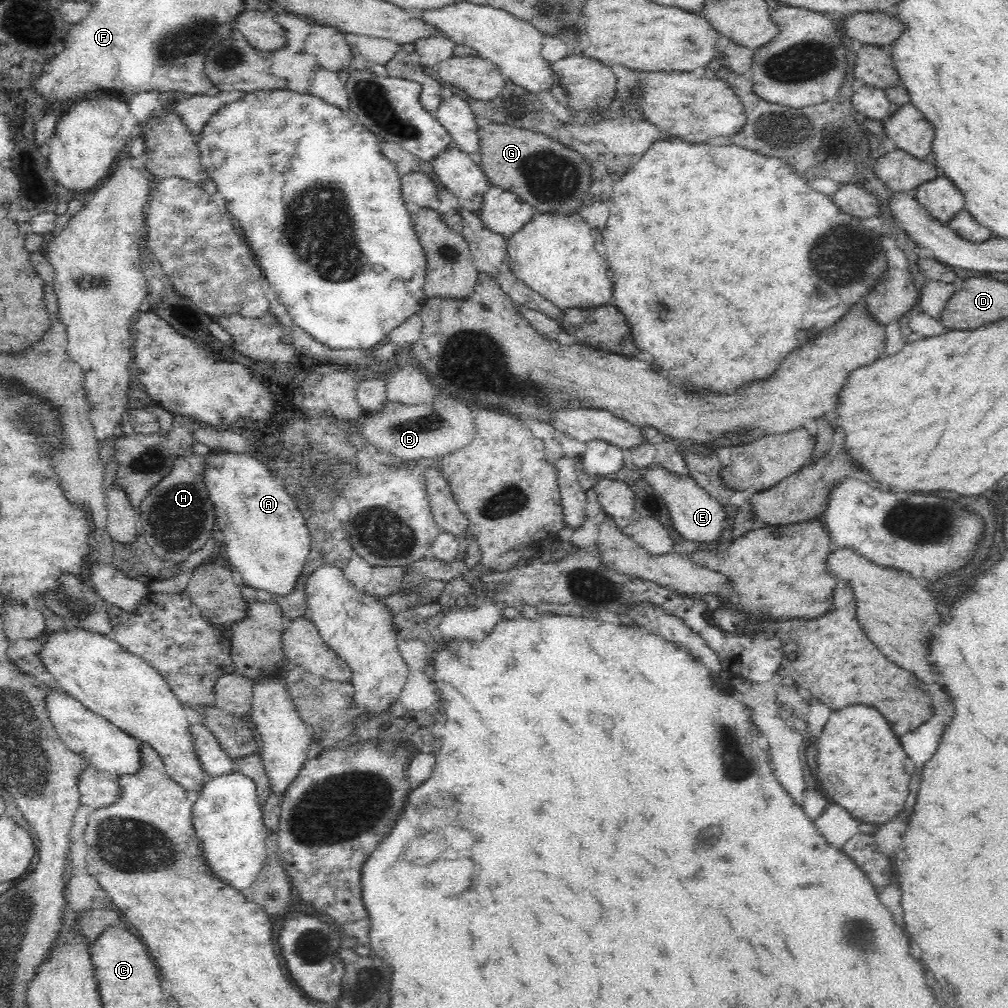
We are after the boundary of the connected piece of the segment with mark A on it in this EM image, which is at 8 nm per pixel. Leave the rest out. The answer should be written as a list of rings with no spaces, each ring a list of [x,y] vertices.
[[[217,449],[211,452],[214,453],[206,455],[210,470],[205,472],[205,483],[217,516],[215,526],[225,534],[225,549],[234,566],[234,573],[241,576],[244,584],[250,588],[266,590],[279,597],[288,596],[303,573],[310,554],[311,536],[302,512],[296,508],[296,502],[284,490],[282,482],[278,482],[278,476],[271,473],[260,460],[246,454],[229,454]]]

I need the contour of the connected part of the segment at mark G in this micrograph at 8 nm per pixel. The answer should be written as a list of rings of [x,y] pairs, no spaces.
[[[492,122],[478,126],[478,150],[474,161],[490,185],[513,191],[529,202],[536,213],[570,214],[584,205],[591,186],[591,166],[584,157],[544,133]]]

